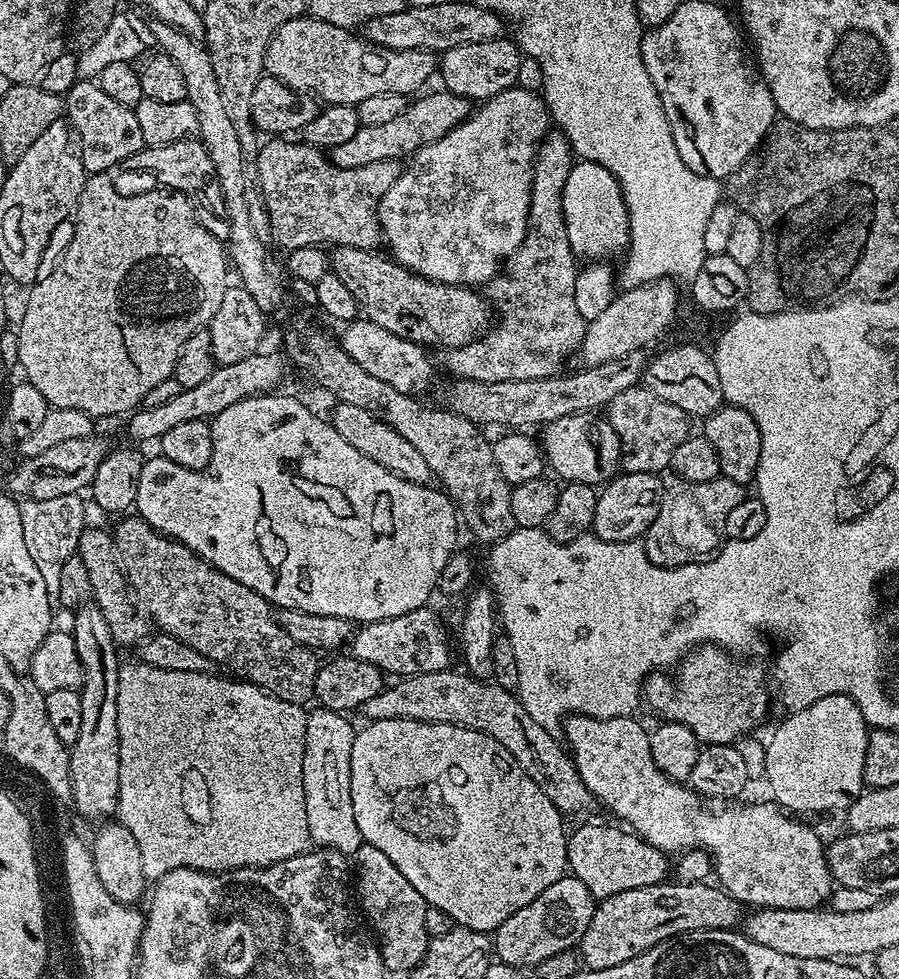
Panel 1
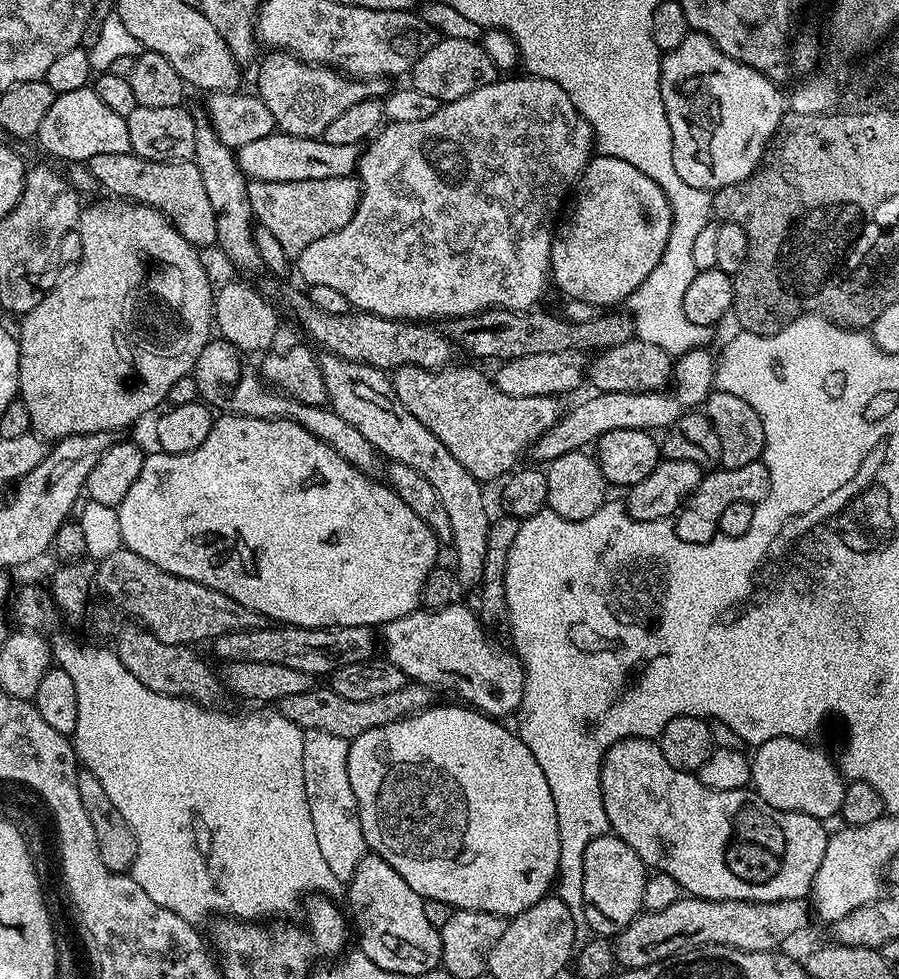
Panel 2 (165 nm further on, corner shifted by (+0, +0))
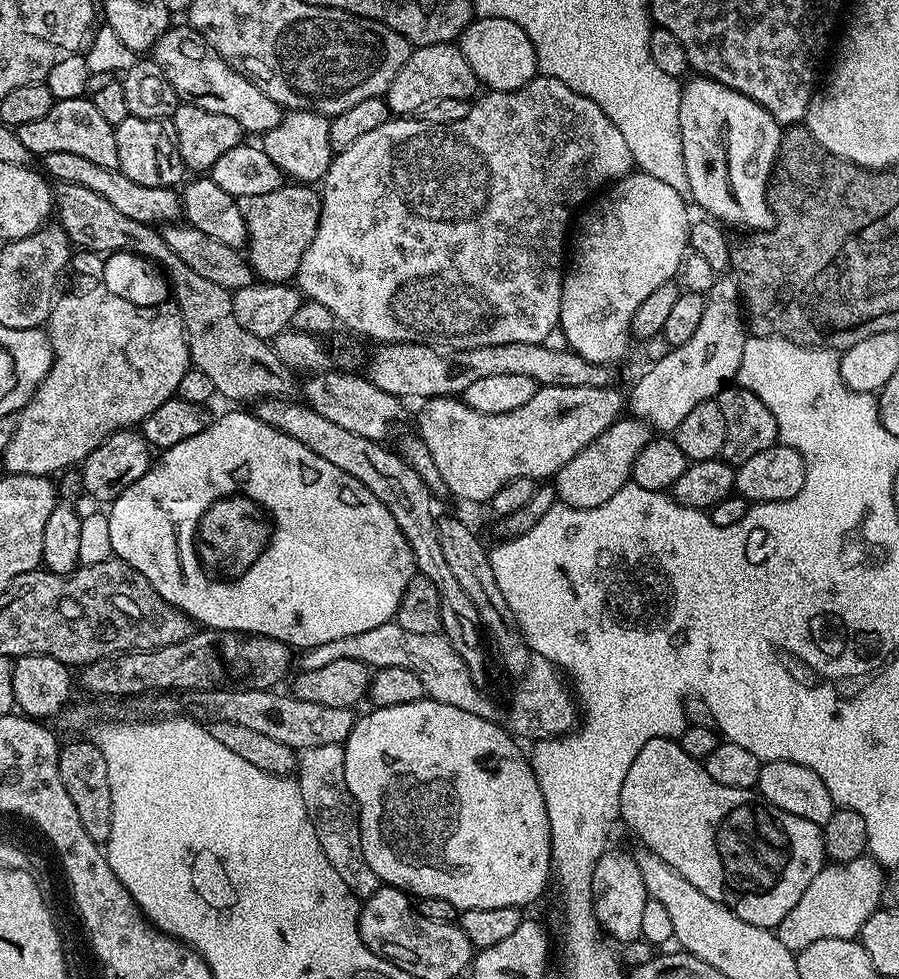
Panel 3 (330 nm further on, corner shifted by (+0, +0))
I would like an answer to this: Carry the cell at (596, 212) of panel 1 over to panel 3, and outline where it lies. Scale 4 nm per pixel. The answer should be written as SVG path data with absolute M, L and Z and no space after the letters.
M633 170L618 181L607 185L606 190L601 191L583 209L584 212L580 216L580 225L575 225L574 235L570 240L570 259L566 264L564 273L564 281L562 282L562 302L560 303L560 322L559 327L566 334L566 342L571 351L577 352L586 362L594 362L601 366L613 366L619 360L624 360L628 356L628 347L634 344L632 331L632 319L634 314L642 306L642 302L646 302L646 294L651 294L652 291L658 290L658 286L662 286L667 280L673 279L680 271L680 263L684 261L688 247L688 230L690 227L690 215L688 216L688 208L684 205L685 193L679 187L670 186L666 182L661 182L660 179L654 178L650 174Z

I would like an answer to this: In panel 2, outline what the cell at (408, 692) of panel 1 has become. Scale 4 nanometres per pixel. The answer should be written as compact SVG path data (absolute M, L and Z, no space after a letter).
M405 682L402 690L393 690L391 694L382 694L379 698L366 698L366 702L350 702L350 698L342 698L342 694L334 694L331 687L313 686L308 692L290 694L290 698L282 698L278 701L278 710L305 732L326 730L326 734L338 734L338 738L351 742L366 730L386 726L390 722L402 720L405 716L415 716L416 713L433 707L432 696L434 696L433 689L426 685Z

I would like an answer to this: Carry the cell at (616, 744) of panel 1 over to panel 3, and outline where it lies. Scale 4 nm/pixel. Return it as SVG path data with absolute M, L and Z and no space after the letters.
M662 735L658 738L650 738L650 742L646 742L646 746L642 746L642 750L638 750L638 758L634 758L626 778L622 780L620 820L626 827L632 828L633 834L644 843L641 845L647 851L662 858L662 862L666 862L674 870L678 870L678 874L682 874L682 878L686 878L686 882L690 882L690 886L698 886L698 890L702 890L702 894L706 894L706 898L714 898L714 902L726 905L730 912L733 912L738 918L742 918L742 922L750 922L750 926L762 926L773 930L777 928L782 922L782 918L786 918L786 914L790 914L790 910L794 910L798 898L802 898L802 894L806 894L806 886L810 886L810 882L814 882L816 875L826 866L824 834L821 825L806 822L806 818L798 818L794 814L786 814L786 810L778 810L751 788L731 788L722 786L722 782L714 782L714 778L710 778L710 774L706 774L703 763L694 759L690 754L686 754L686 750L682 750L680 741L676 738Z

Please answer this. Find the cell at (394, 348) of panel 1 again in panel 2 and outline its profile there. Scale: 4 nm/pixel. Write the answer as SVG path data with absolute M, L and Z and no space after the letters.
M402 366L391 373L392 389L398 394L402 406L458 458L462 464L474 476L476 480L487 482L487 480L499 481L507 477L521 463L520 455L527 453L554 422L558 422L562 415L561 401L554 396L539 396L538 398L513 398L511 394L502 394L491 379L488 380L476 368L419 368L418 366Z

